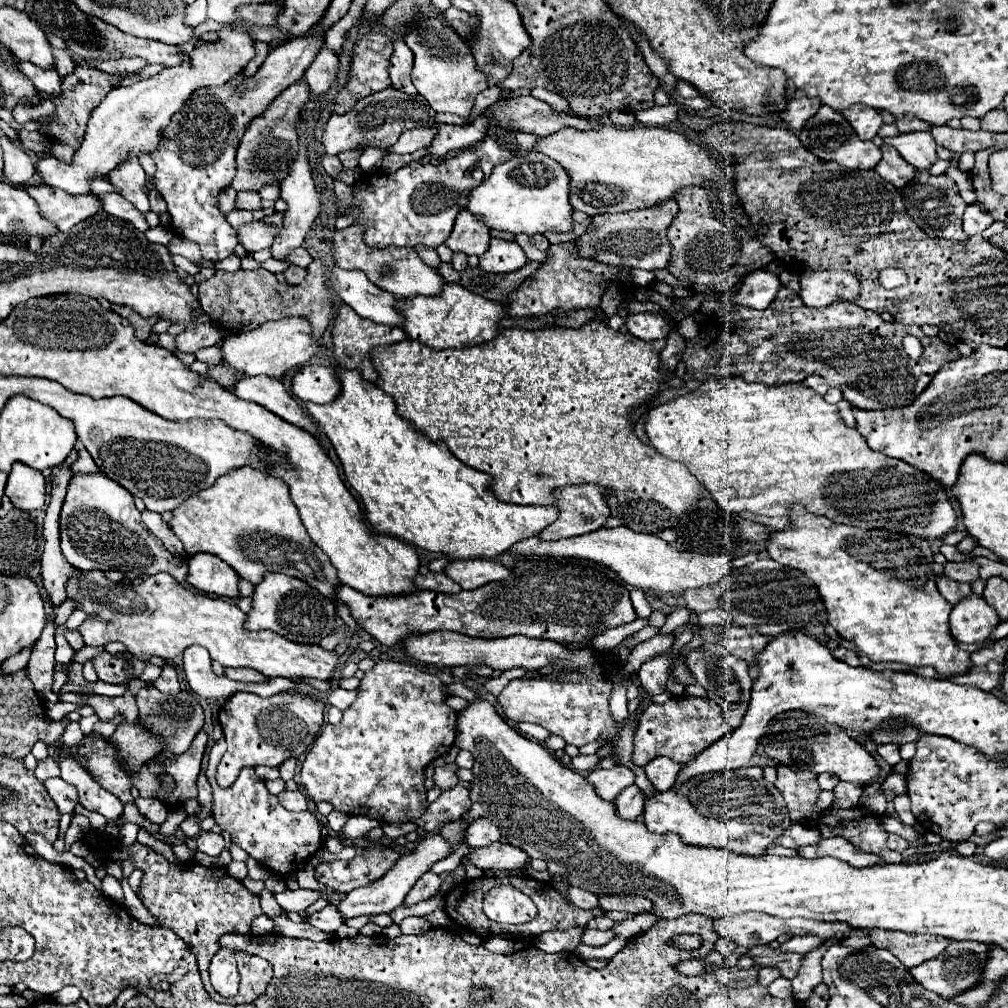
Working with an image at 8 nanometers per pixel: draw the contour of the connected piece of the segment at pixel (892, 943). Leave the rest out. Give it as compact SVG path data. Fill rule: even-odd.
M870 930L870 940L874 946L890 950L906 968L938 956L950 942L934 934L902 934L894 930Z

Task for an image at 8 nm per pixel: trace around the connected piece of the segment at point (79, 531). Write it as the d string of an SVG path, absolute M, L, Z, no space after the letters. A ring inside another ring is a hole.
M78 472L72 476L72 480L68 484L66 502L64 502L62 512L60 512L60 548L62 548L62 554L66 556L66 560L74 568L80 568L80 570L94 570L94 568L98 568L98 570L122 570L122 572L134 572L138 576L168 572L178 582L184 582L186 572L188 572L186 558L172 556L162 546L162 542L142 524L140 512L134 506L130 492L100 472L98 474L80 474Z

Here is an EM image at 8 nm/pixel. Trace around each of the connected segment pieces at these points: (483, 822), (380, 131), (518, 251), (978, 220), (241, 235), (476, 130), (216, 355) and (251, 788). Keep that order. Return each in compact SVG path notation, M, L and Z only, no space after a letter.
M480 818L478 822L472 822L466 828L466 844L472 848L482 848L500 838L500 830L486 818Z
M386 88L382 92L376 92L358 100L356 106L346 114L332 114L326 124L322 144L328 154L340 154L344 150L358 150L360 146L388 150L396 144L396 140L400 138L404 130L418 128L418 126L424 126L424 128L434 126L434 116L436 116L434 110L428 106L428 102L420 94L406 96L396 88Z
M492 238L490 248L480 258L480 268L486 272L504 274L504 272L514 272L514 270L522 268L526 262L528 262L526 254L514 240Z
M970 204L970 206L966 206L964 218L962 218L962 228L968 236L974 236L974 234L982 234L992 222L994 222L994 218L988 212L982 212L976 204Z
M270 214L264 220L252 222L250 226L242 226L242 230L236 230L238 244L244 246L248 254L258 252L262 248L270 248L280 228L282 228L282 214Z
M478 116L472 124L466 126L452 126L452 124L440 124L438 136L430 144L430 154L444 158L450 150L462 150L486 136L486 122L488 118Z
M210 346L210 348L198 350L196 360L206 362L206 364L220 364L220 346Z
M218 740L214 744L209 754L208 770L206 770L210 786L214 790L212 816L220 828L230 832L232 842L238 844L242 850L246 850L248 856L258 860L276 876L288 878L304 864L304 860L312 858L318 852L320 840L322 840L320 822L312 812L286 812L280 806L278 798L270 794L264 782L254 774L254 768L244 768L230 788L220 788L216 784L214 774L224 755L224 746L226 746L224 740Z

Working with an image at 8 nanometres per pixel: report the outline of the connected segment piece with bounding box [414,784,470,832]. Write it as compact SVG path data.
M454 786L446 792L442 792L426 810L426 814L414 820L415 824L424 828L426 832L431 832L458 820L466 810L470 808L470 796L468 796L468 788L464 786Z

